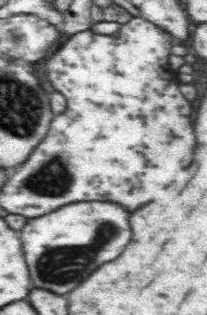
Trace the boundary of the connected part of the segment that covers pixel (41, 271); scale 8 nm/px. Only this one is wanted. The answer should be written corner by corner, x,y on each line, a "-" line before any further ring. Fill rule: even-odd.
112,201
72,203
50,214
30,218
18,236
34,286
48,288
56,294
74,290
74,286
90,276
98,266
122,254
122,246
130,242
130,222
130,214
122,210
122,205

